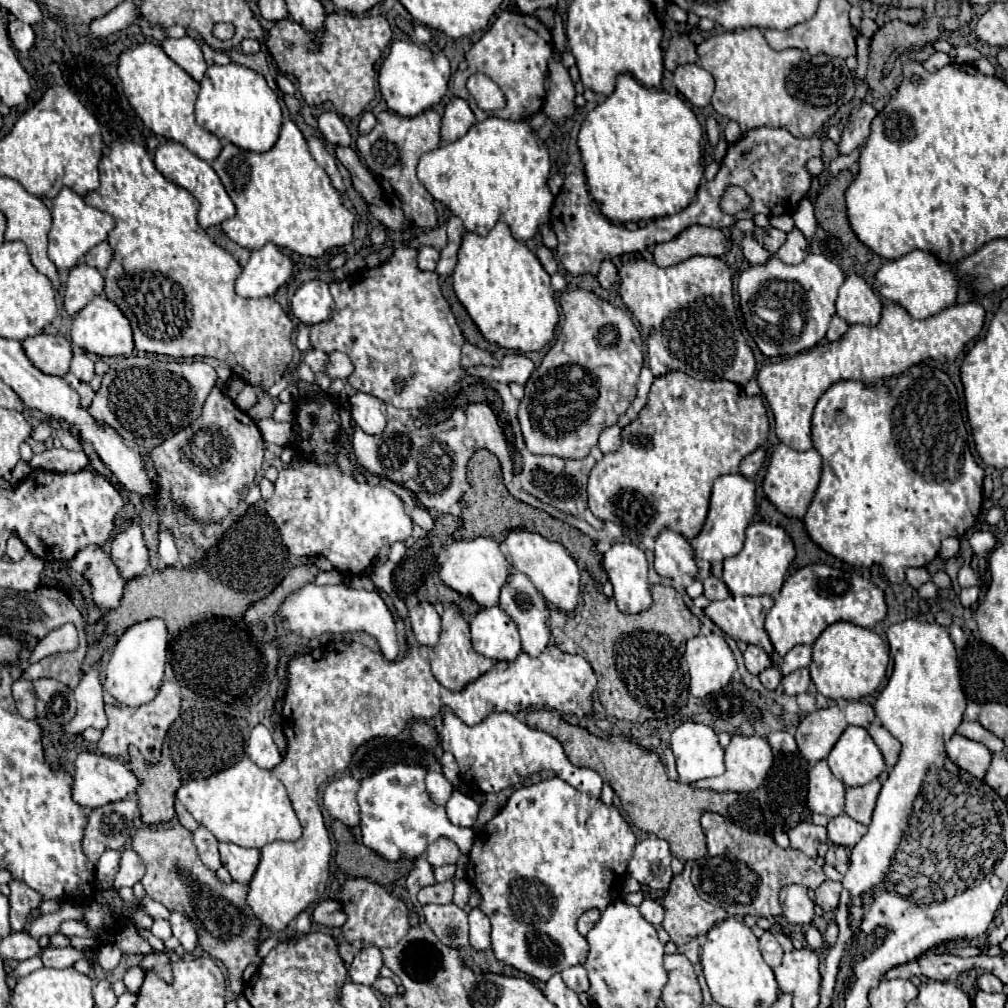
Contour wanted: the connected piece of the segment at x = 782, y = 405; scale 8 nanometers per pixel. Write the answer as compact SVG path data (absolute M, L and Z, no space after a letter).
M976 301L966 305L952 305L940 313L916 321L908 311L896 303L888 303L882 311L882 319L876 327L850 325L848 331L834 343L816 345L804 353L788 359L764 365L758 371L758 385L766 397L774 421L776 435L782 443L796 451L812 449L810 439L810 419L812 411L822 397L822 393L838 381L854 379L862 381L866 387L876 387L892 375L904 373L908 367L918 365L924 359L934 359L942 363L952 363L968 341L976 339L984 325L984 307Z

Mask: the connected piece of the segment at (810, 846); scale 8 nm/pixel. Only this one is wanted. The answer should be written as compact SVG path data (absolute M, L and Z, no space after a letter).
M798 823L794 829L788 831L790 847L806 853L808 857L816 859L816 849L820 843L826 843L826 827L818 827L814 823Z

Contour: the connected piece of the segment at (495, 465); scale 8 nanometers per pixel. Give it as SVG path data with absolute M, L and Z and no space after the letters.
M478 449L472 459L468 461L468 467L466 467L466 475L468 475L468 483L470 483L470 489L462 495L462 519L464 519L464 525L452 535L454 539L474 539L474 537L492 537L492 539L502 539L502 535L510 533L510 529L522 529L522 531L536 531L540 533L542 537L550 539L550 541L556 541L556 543L562 543L566 547L566 551L574 557L574 561L590 571L590 575L600 581L600 583L606 583L608 577L602 569L602 555L596 551L596 545L588 539L588 535L584 535L582 531L576 531L572 525L564 523L564 521L556 521L552 519L548 513L540 511L540 509L534 509L526 503L520 503L516 501L504 487L504 481L502 481L502 471L500 471L500 461L496 455L492 455L490 451L486 449Z

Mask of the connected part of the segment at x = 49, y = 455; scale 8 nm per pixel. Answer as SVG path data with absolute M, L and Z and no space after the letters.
M50 447L40 455L34 455L30 461L32 469L52 471L52 473L76 473L88 465L88 457L82 451L68 451Z

